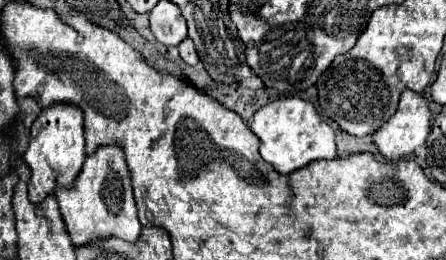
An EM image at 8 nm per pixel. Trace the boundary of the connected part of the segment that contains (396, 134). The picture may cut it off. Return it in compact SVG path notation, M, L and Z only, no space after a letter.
M404 90L392 118L380 126L372 140L386 160L400 160L426 142L430 134L428 100L422 94Z

